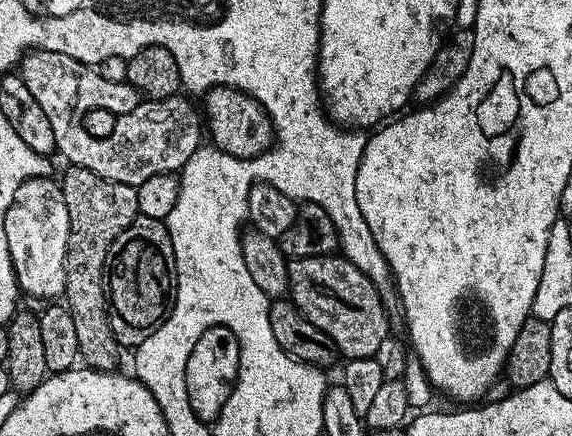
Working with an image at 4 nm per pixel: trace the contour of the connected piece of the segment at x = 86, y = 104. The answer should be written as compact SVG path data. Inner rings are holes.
M31 49L23 55L18 66L18 74L31 91L32 98L36 99L42 107L48 122L51 123L52 134L56 137L55 151L60 156L62 154L71 167L92 170L94 174L108 178L109 181L124 182L125 185L138 187L158 173L174 174L181 171L203 143L204 124L201 113L186 100L188 98L185 95L179 94L158 100L148 98L140 101L140 93L125 80L108 82L108 78L100 78L97 67L71 58L68 54L42 49ZM97 108L108 110L117 117L112 134L108 134L106 138L94 138L83 127L84 114L88 110Z

